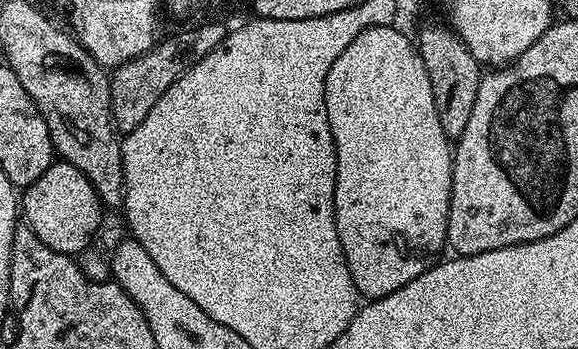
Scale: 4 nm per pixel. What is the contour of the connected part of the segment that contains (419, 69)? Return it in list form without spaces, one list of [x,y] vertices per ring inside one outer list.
[[[386,25],[361,31],[333,67],[329,67],[329,75],[325,75],[325,111],[329,115],[329,127],[333,131],[335,158],[337,159],[337,175],[335,176],[335,222],[337,235],[341,239],[343,254],[347,260],[349,271],[353,275],[353,283],[357,287],[360,298],[374,299],[393,295],[397,287],[405,287],[417,275],[436,264],[438,255],[447,245],[447,220],[451,206],[451,163],[453,145],[441,131],[441,119],[437,119],[437,103],[433,103],[433,87],[429,83],[429,75],[425,71],[425,63],[421,59],[416,42],[411,41],[399,30],[399,27]]]

